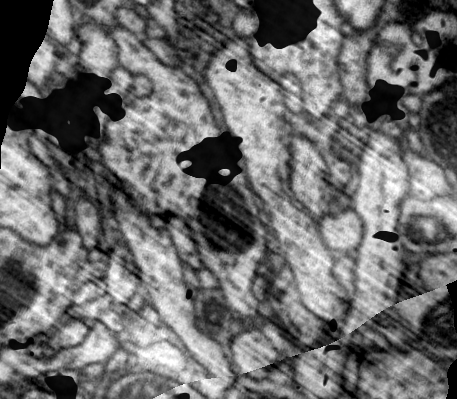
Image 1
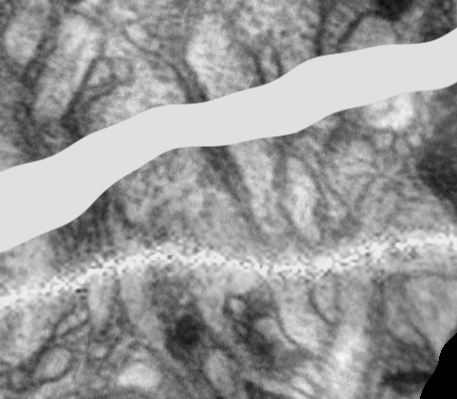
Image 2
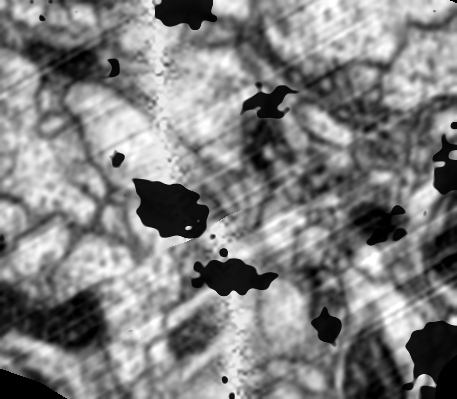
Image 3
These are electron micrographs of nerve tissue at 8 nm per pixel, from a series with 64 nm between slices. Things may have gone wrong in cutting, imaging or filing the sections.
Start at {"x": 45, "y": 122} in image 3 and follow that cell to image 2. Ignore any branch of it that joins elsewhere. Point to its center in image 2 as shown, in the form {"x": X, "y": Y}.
{"x": 233, "y": 0}

